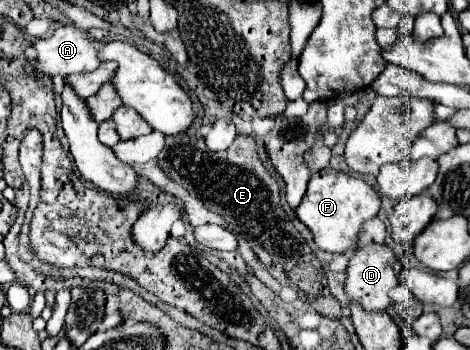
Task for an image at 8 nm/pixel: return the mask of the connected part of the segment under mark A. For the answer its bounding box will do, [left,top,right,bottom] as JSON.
[26,26,102,76]

